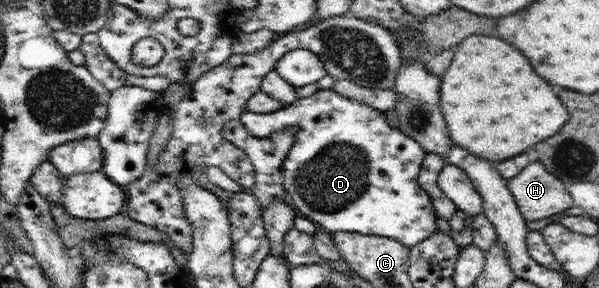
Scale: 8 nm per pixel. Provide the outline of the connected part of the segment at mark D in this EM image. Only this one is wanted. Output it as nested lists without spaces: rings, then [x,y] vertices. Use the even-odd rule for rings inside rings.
[[[317,89],[313,95],[297,98],[291,105],[277,111],[255,113],[245,110],[240,120],[256,137],[271,136],[272,133],[283,133],[289,127],[297,127],[282,167],[285,191],[296,211],[300,211],[319,229],[332,234],[345,231],[389,237],[408,248],[420,244],[438,231],[433,201],[418,182],[426,152],[399,128],[391,127],[384,112],[367,103],[347,99],[334,89]]]

